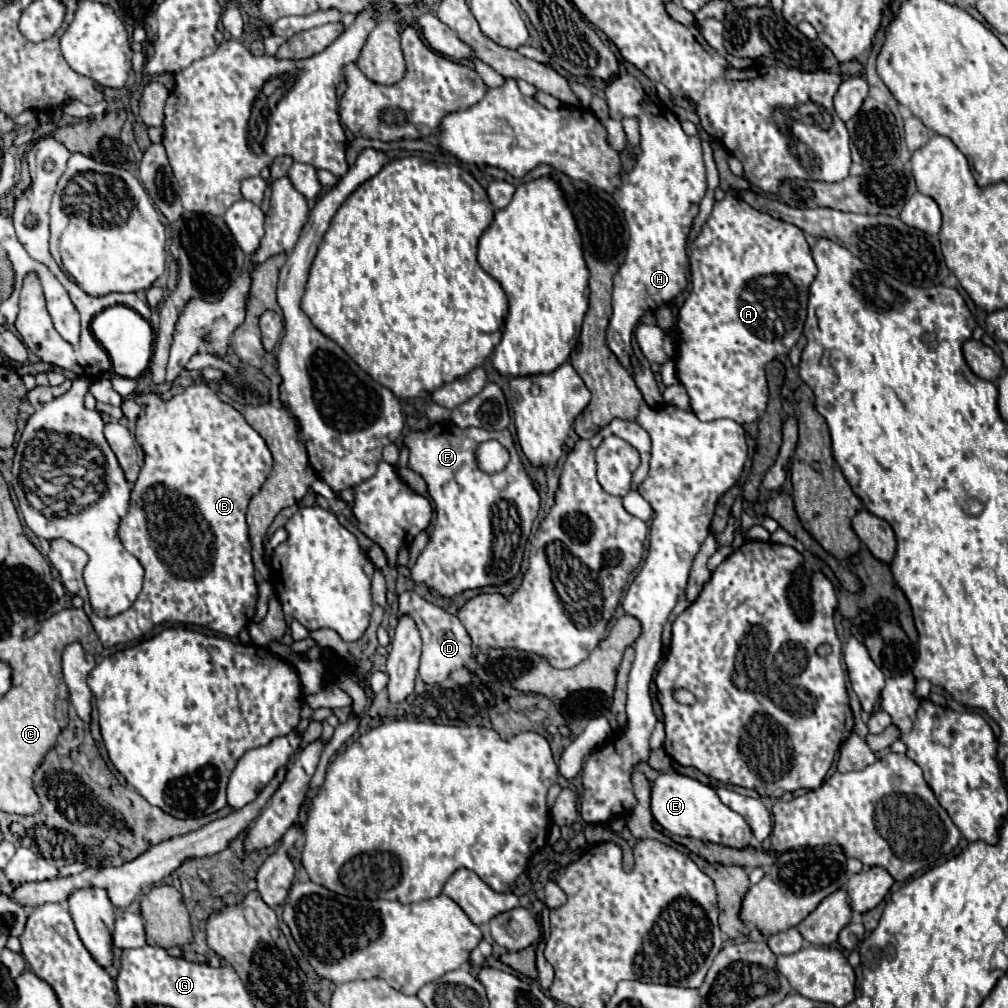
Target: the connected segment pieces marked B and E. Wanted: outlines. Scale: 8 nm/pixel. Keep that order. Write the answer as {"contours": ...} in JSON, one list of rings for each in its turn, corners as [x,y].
{"contours":[[[[205,383],[203,385],[191,385],[187,387],[183,393],[171,397],[169,401],[161,401],[157,395],[135,395],[135,401],[145,405],[143,409],[143,415],[137,419],[137,429],[135,429],[135,437],[137,437],[137,443],[141,445],[143,453],[145,453],[145,459],[143,459],[143,467],[141,467],[141,473],[139,473],[139,479],[135,481],[133,485],[133,491],[131,491],[131,503],[129,503],[129,513],[125,515],[125,519],[121,521],[119,525],[119,539],[123,543],[123,547],[135,555],[139,559],[139,563],[143,565],[145,569],[145,583],[143,583],[143,591],[139,595],[139,599],[135,601],[135,605],[129,609],[129,611],[123,611],[115,617],[99,617],[93,609],[91,609],[91,603],[89,603],[89,593],[87,593],[87,587],[85,587],[85,581],[83,581],[83,569],[85,569],[85,563],[89,561],[85,551],[75,547],[73,543],[65,541],[65,539],[53,539],[51,541],[51,547],[49,547],[49,561],[53,563],[53,567],[59,571],[61,575],[61,581],[63,581],[63,587],[69,591],[69,593],[75,593],[79,597],[83,597],[85,601],[85,613],[89,615],[103,647],[111,649],[111,647],[117,647],[117,645],[127,645],[131,641],[137,641],[141,639],[143,635],[147,635],[149,631],[153,631],[157,625],[161,623],[169,623],[169,625],[191,625],[193,623],[193,617],[201,615],[201,613],[207,613],[207,617],[203,617],[203,627],[211,629],[211,631],[217,631],[217,633],[223,633],[225,637],[229,639],[235,639],[247,625],[249,621],[253,619],[255,615],[255,605],[257,605],[257,583],[253,579],[255,575],[255,569],[253,569],[253,561],[251,561],[251,541],[249,541],[249,527],[247,527],[247,521],[245,521],[245,513],[247,513],[247,505],[249,505],[249,499],[261,489],[263,481],[267,479],[271,467],[273,467],[273,459],[271,459],[271,453],[267,449],[267,443],[263,441],[263,437],[245,421],[245,417],[233,409],[229,403],[223,403],[219,401],[219,397],[215,395],[213,389],[209,389]]],[[[661,773],[651,787],[651,813],[655,821],[671,835],[695,837],[729,847],[747,847],[751,841],[751,829],[745,819],[721,803],[715,789],[699,783],[697,779],[679,773]]]]}

